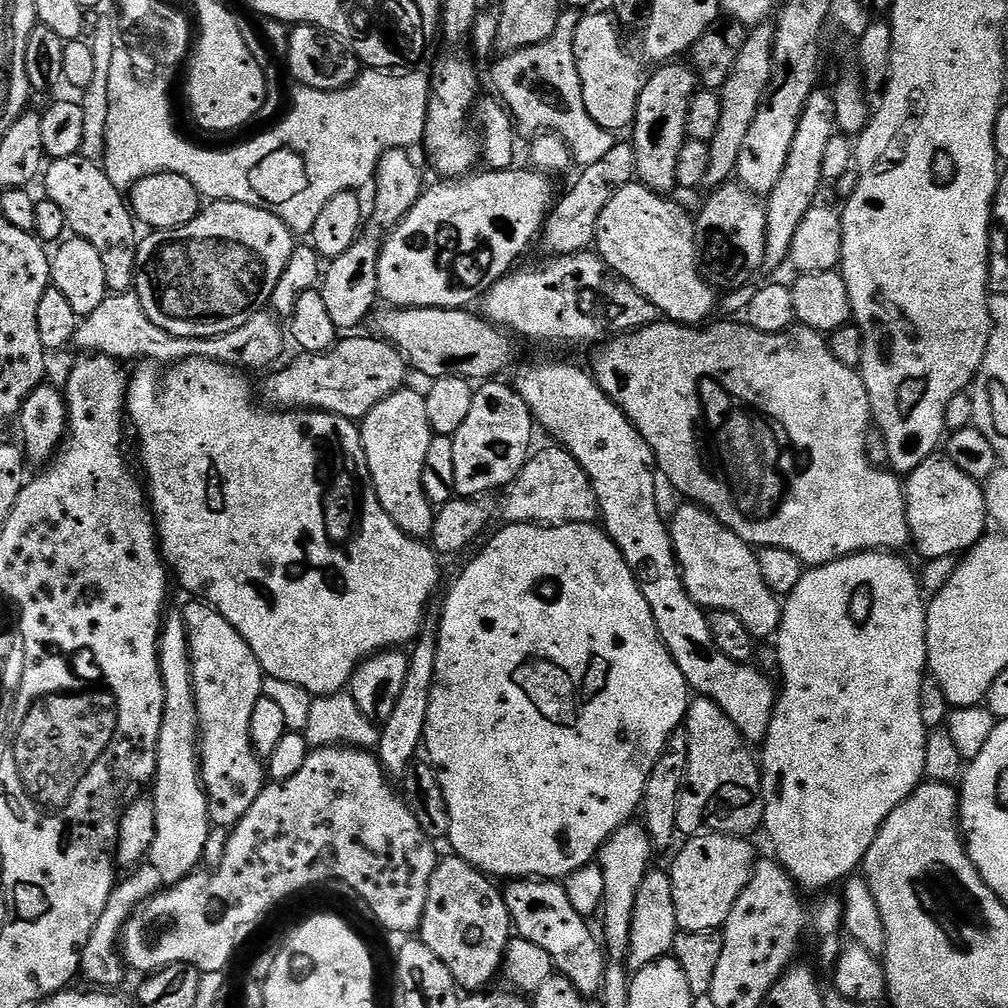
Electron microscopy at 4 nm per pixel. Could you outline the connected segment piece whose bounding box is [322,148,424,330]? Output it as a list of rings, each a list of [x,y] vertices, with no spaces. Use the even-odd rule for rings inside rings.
[[[395,148],[387,151],[386,154],[379,159],[376,167],[376,175],[374,177],[374,202],[370,204],[370,215],[367,217],[366,223],[361,231],[360,237],[354,242],[354,246],[350,246],[350,250],[346,250],[346,254],[342,254],[336,260],[331,261],[327,265],[326,271],[322,276],[322,293],[326,302],[326,311],[330,314],[330,319],[334,322],[337,330],[344,328],[352,328],[348,330],[356,330],[364,319],[373,315],[374,309],[378,304],[378,262],[380,261],[380,249],[386,239],[386,233],[395,228],[400,221],[406,218],[406,214],[416,204],[417,198],[424,189],[422,182],[422,174],[419,168],[410,158],[411,153],[407,149]]]

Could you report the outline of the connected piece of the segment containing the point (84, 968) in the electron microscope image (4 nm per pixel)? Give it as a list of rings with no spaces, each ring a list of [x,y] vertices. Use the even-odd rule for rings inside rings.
[[[150,862],[133,867],[128,877],[121,879],[110,894],[110,902],[106,910],[102,910],[102,918],[98,918],[98,926],[90,934],[90,942],[86,942],[80,958],[80,971],[83,979],[88,979],[89,985],[100,990],[116,990],[124,980],[126,960],[122,955],[122,933],[138,910],[141,902],[157,895],[165,887],[162,874],[154,870]],[[140,900],[140,901],[139,901]],[[137,903],[137,904],[136,904]]]

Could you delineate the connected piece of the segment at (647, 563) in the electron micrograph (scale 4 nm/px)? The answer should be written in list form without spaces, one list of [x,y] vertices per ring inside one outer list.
[[[544,360],[541,364],[530,365],[529,368],[518,368],[515,369],[517,372],[514,381],[517,394],[532,411],[533,421],[539,427],[541,424],[556,439],[553,441],[557,445],[569,450],[588,476],[599,504],[602,527],[630,566],[642,590],[642,598],[650,602],[660,641],[674,658],[678,670],[682,670],[689,689],[715,702],[724,711],[726,718],[734,722],[745,741],[763,741],[772,721],[772,712],[776,708],[777,689],[772,689],[771,682],[758,669],[748,664],[734,663],[721,654],[718,646],[714,646],[705,609],[688,596],[684,579],[680,576],[680,565],[676,562],[676,552],[672,549],[669,525],[660,517],[660,504],[656,501],[656,455],[650,450],[646,438],[642,438],[640,431],[629,422],[623,410],[597,386],[591,371],[584,369],[583,372],[580,368],[571,368],[564,360]]]

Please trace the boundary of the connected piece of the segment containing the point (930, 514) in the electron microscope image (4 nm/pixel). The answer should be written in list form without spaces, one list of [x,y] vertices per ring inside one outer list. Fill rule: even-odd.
[[[934,454],[906,476],[908,530],[911,543],[924,560],[956,556],[973,548],[989,527],[988,511],[981,481],[962,474],[947,455]]]

